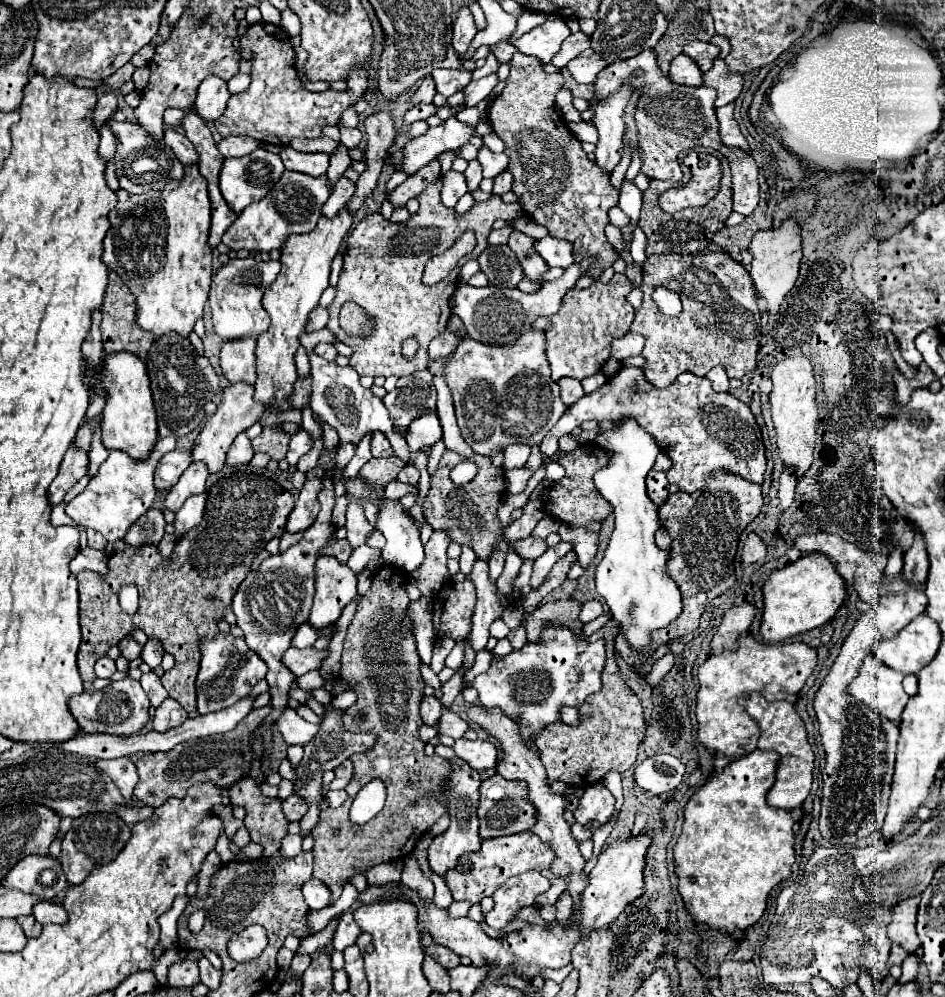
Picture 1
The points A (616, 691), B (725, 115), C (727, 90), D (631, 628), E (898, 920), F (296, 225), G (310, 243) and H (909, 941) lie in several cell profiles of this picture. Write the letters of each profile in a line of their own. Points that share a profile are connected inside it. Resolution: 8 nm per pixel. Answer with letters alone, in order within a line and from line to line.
A
B
C
D
E H
F
G

